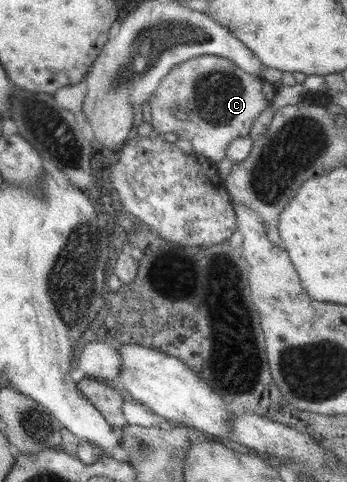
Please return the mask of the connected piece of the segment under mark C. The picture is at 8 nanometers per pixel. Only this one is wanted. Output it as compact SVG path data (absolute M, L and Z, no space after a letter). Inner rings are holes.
M198 55L174 65L162 77L156 91L150 99L152 129L155 134L174 133L178 139L185 139L192 145L192 151L214 165L226 158L228 143L237 137L247 135L253 121L260 112L271 104L276 95L276 84L263 80L261 75L244 73L231 61L215 55Z

